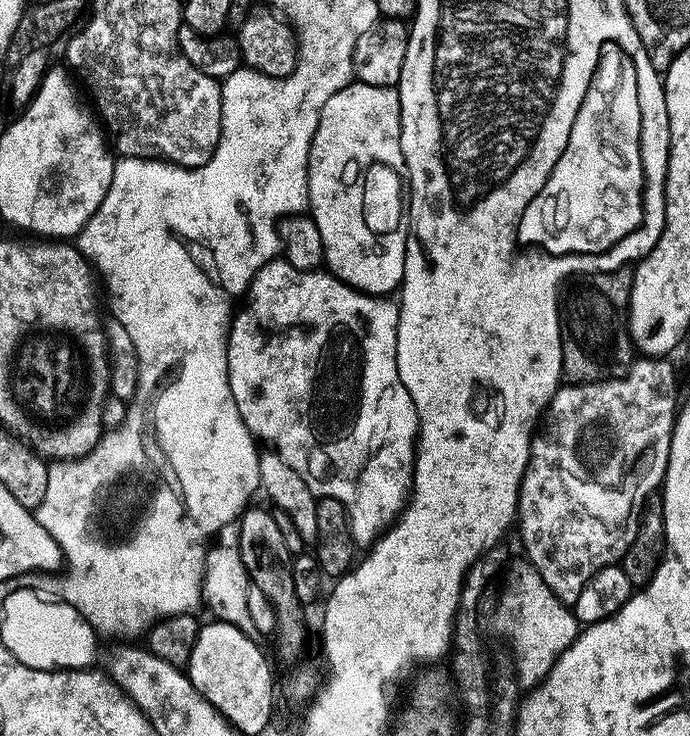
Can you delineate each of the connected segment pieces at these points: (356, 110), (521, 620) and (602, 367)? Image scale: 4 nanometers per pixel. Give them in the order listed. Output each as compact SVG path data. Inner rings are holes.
M353 82L338 90L338 94L322 106L318 118L318 130L314 130L314 138L310 142L310 154L308 155L308 208L312 220L318 226L318 234L322 234L322 246L324 247L324 264L327 271L336 276L342 282L346 282L352 288L360 292L367 292L370 296L388 296L395 293L404 282L404 263L406 262L406 246L410 235L408 222L408 197L404 193L404 155L402 154L403 140L400 138L400 93L396 88L386 86L370 86Z
M521 562L510 568L507 569L508 577L504 580L504 593L500 596L500 605L496 608L496 620L504 627L504 632L512 643L512 652L516 655L517 661L515 660L514 664L516 681L521 689L531 690L543 682L546 674L550 674L554 662L558 662L560 655L576 641L578 621L575 611L569 605L563 604L554 594L554 590L550 590L550 586L542 582L542 574L538 574L534 565Z
M631 267L616 268L613 272L594 272L585 275L572 292L572 304L576 308L560 308L560 337L562 338L563 379L573 384L588 384L591 380L604 380L608 372L623 371L622 364L634 354L632 335L628 332L628 303L632 293Z

